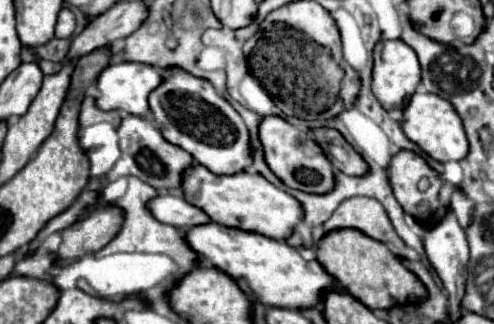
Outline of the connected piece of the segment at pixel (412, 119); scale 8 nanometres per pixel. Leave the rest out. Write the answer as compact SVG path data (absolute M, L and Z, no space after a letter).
M415 92L409 100L409 104L403 108L401 130L405 132L405 136L411 142L415 142L425 154L429 154L437 162L461 160L469 152L469 142L467 142L461 118L457 116L455 108L447 100L439 98L437 94Z

